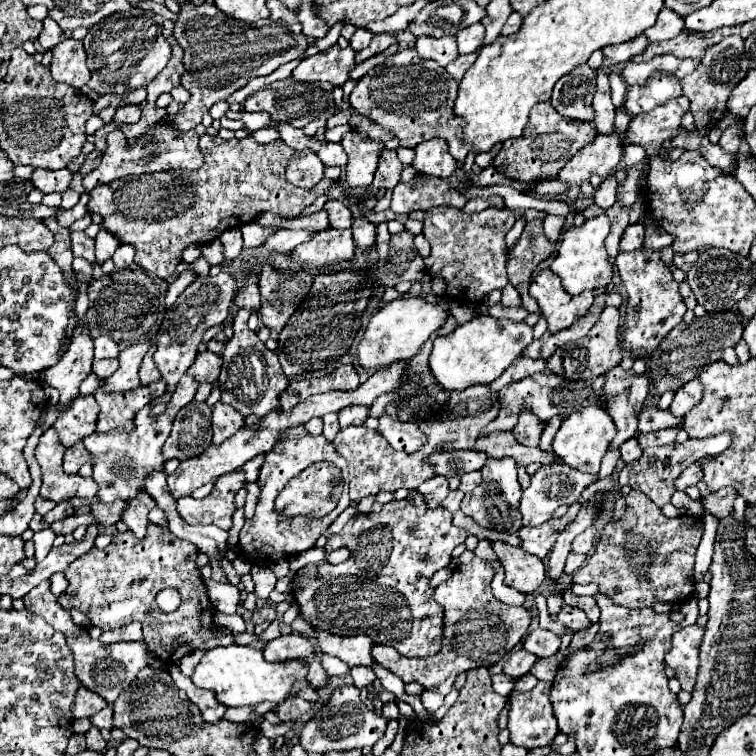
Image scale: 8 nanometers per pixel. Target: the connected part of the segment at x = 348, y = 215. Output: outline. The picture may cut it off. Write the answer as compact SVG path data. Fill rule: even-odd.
M328 200L324 204L324 210L328 212L328 218L330 218L330 226L332 228L340 228L340 230L350 228L350 224L352 224L352 212L350 212L348 206L344 206L338 200Z

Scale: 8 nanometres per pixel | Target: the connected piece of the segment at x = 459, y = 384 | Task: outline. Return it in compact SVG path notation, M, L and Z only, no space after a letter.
M480 314L470 322L458 326L452 334L438 336L434 340L428 364L442 388L464 390L472 384L490 384L492 380L496 380L530 342L532 328L526 322L512 322L506 318L500 320Z

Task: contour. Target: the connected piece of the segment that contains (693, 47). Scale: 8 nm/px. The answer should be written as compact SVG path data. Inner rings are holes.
M716 28L712 32L686 32L682 30L680 36L668 40L668 42L650 43L640 55L632 58L633 62L643 62L663 54L674 54L682 58L700 58L706 50L706 46L716 44L722 40L722 36L734 34L736 28Z

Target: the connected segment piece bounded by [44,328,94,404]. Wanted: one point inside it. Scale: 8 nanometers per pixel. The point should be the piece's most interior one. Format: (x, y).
(66, 376)

